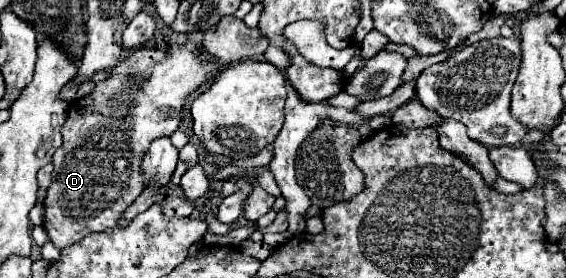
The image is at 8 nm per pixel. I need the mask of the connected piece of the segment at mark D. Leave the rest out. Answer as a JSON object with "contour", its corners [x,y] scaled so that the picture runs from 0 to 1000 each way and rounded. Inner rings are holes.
{"contour":[[[348,151],[306,158],[299,180],[246,173],[200,237],[193,252],[193,281],[171,295],[157,345],[136,353],[122,374],[118,432],[108,453],[111,525],[94,554],[94,669],[83,683],[76,719],[76,820],[104,899],[140,871],[161,835],[182,835],[207,813],[221,748],[228,748],[253,691],[249,576],[263,540],[263,518],[281,489],[302,489],[316,460],[330,345],[348,331],[362,295],[380,288],[390,252],[394,245],[383,216]]]}

